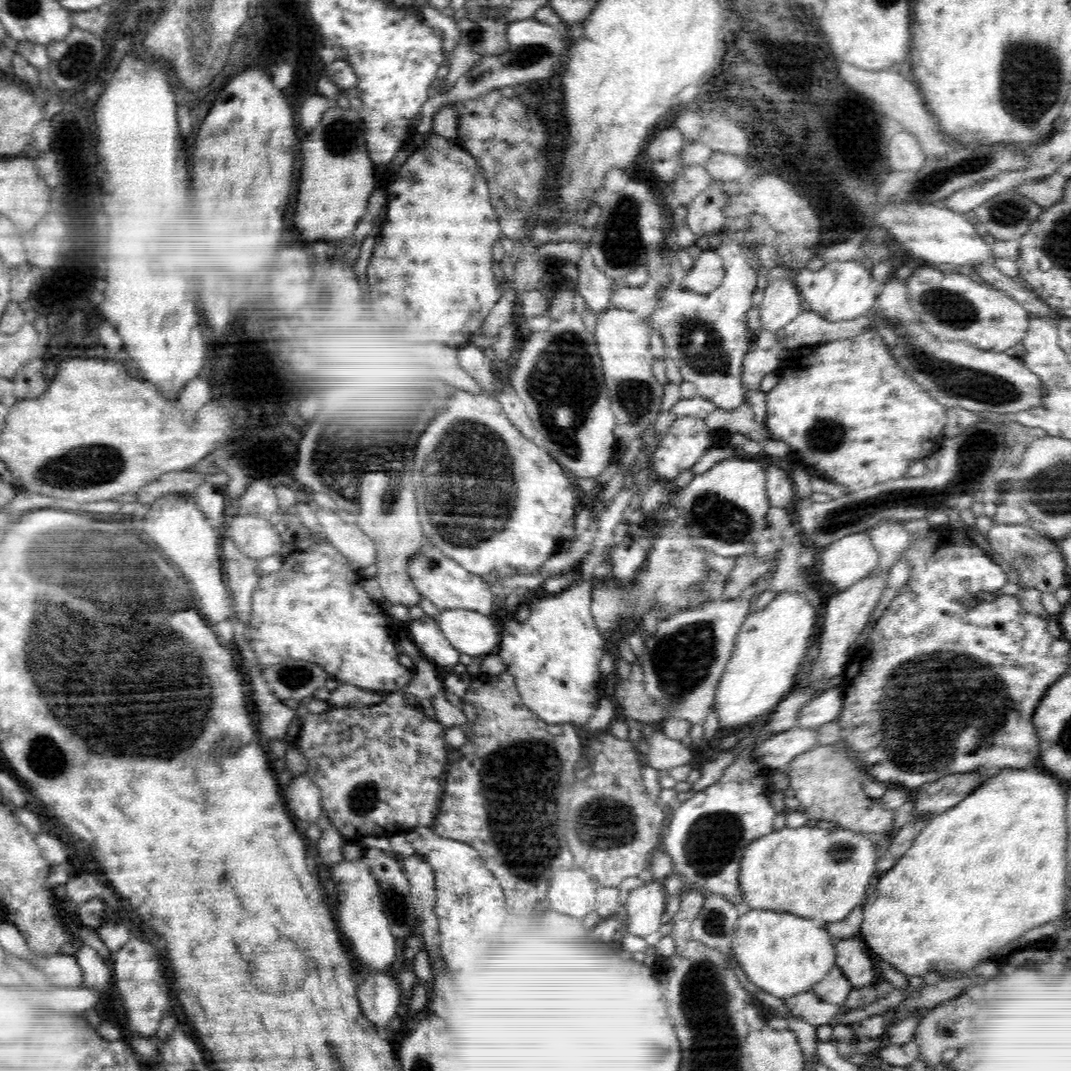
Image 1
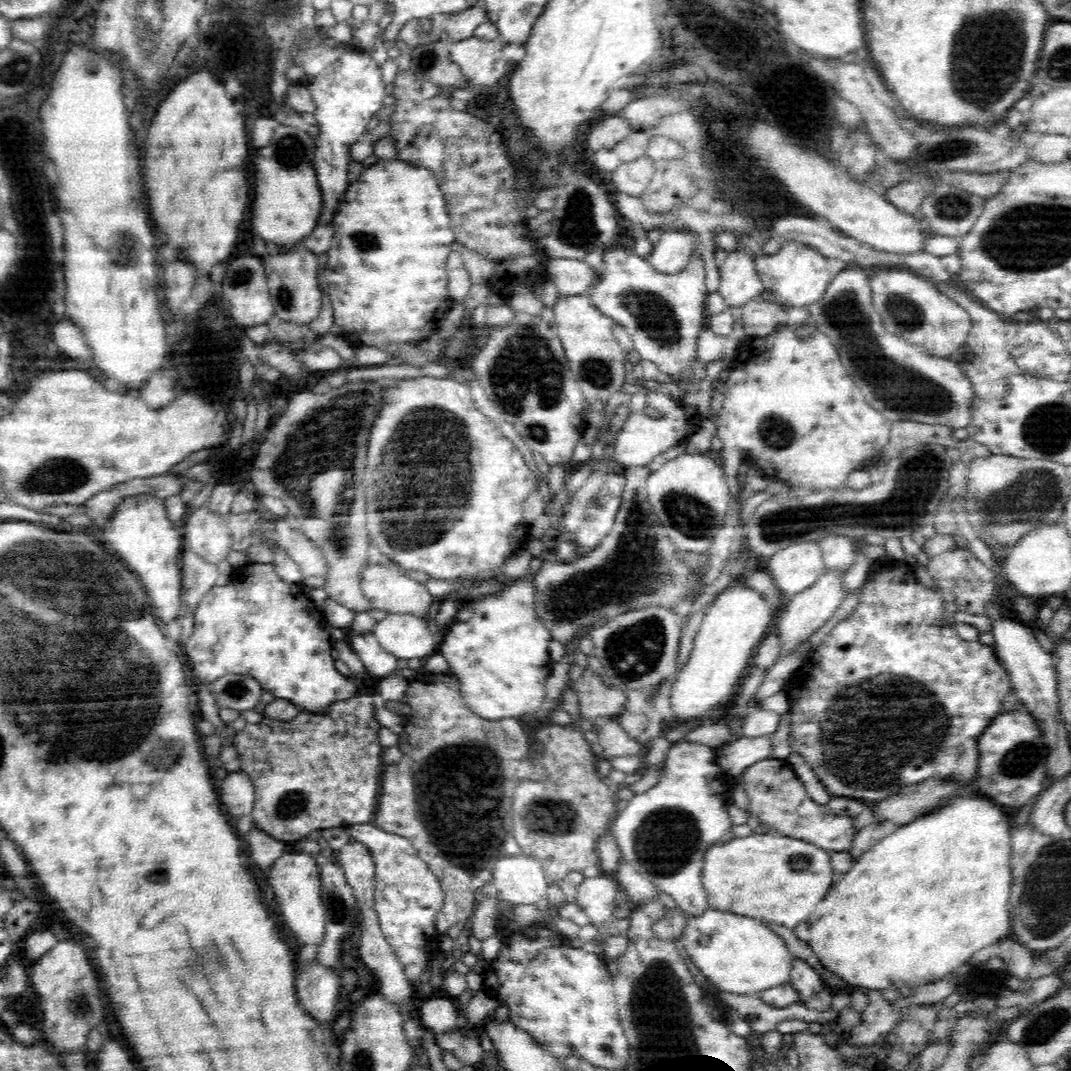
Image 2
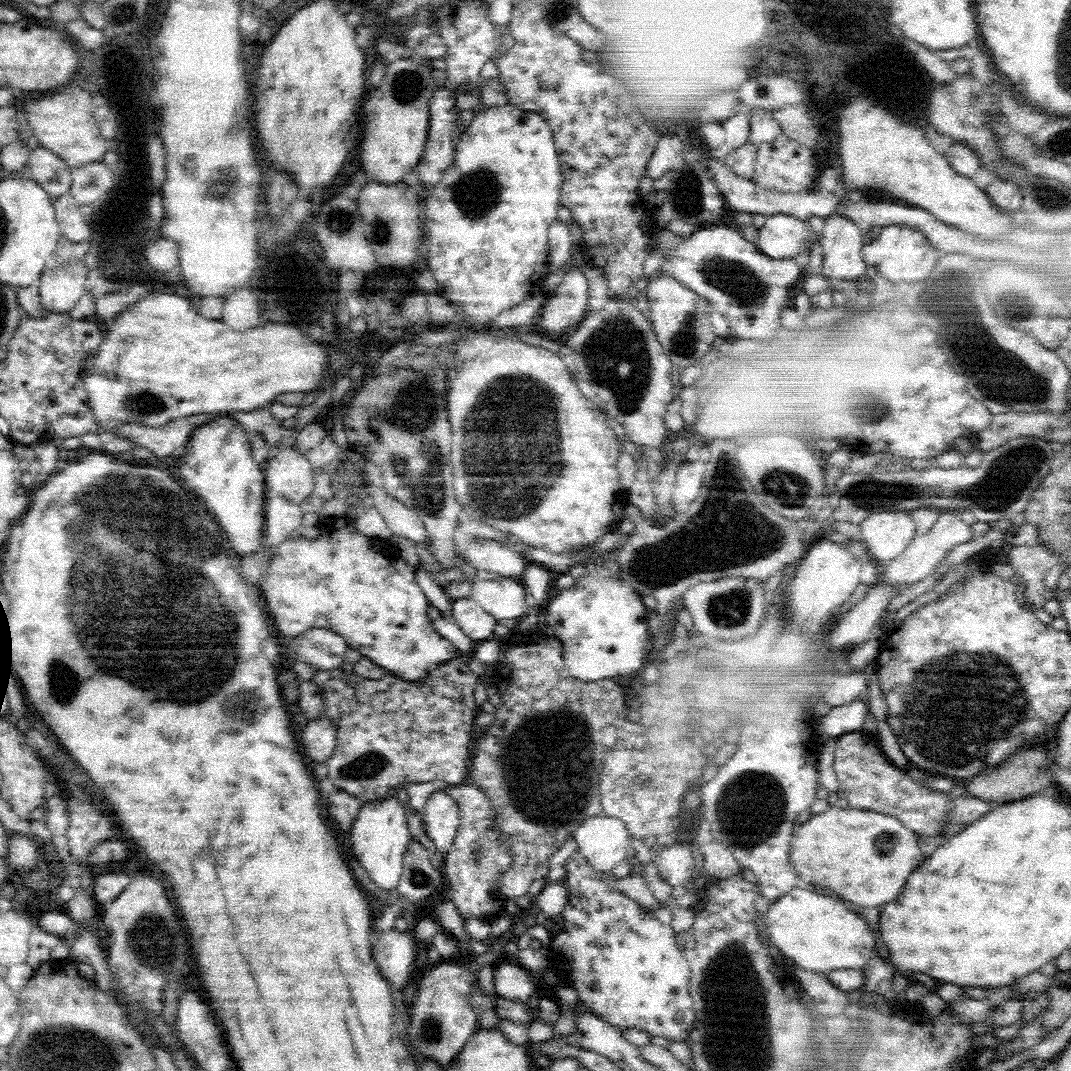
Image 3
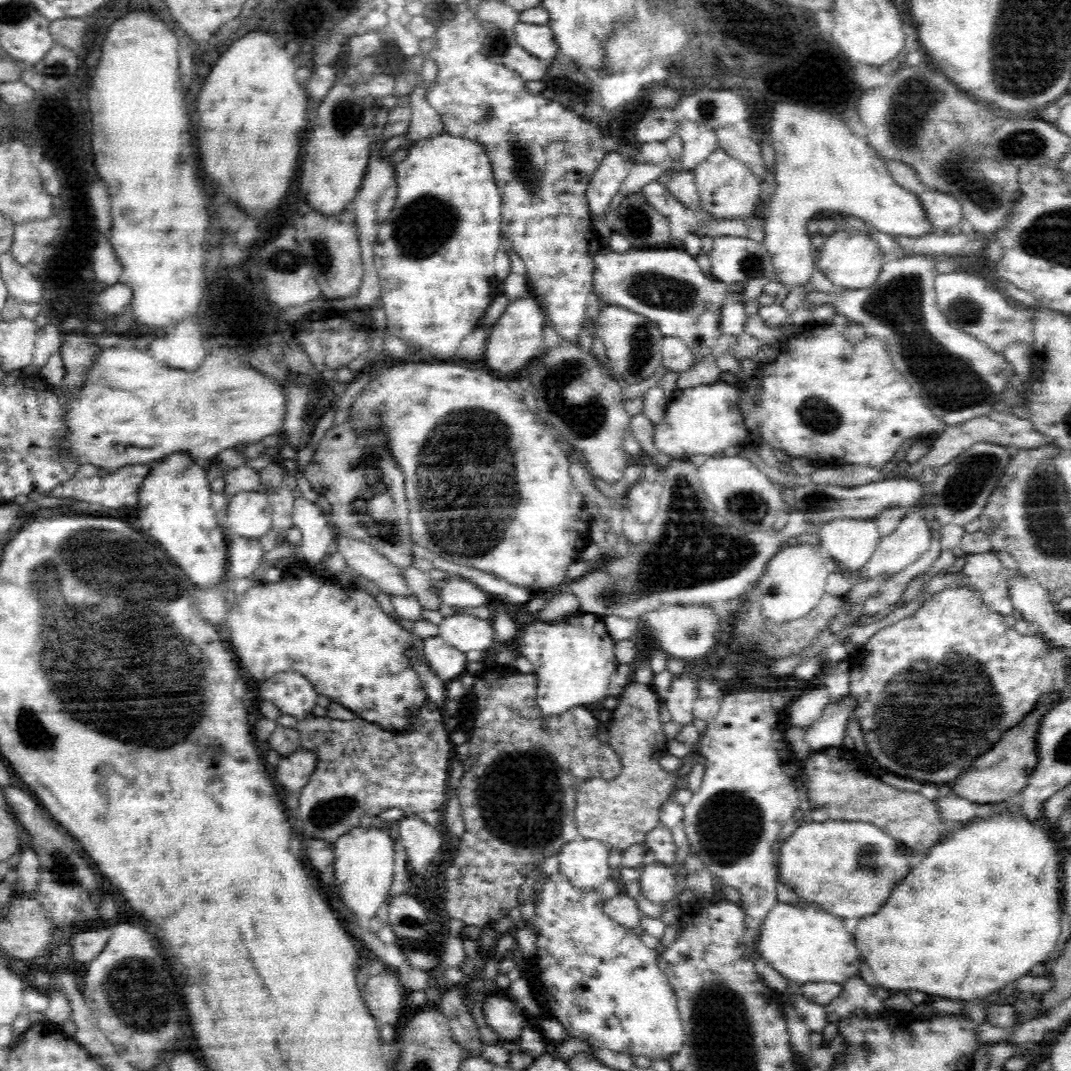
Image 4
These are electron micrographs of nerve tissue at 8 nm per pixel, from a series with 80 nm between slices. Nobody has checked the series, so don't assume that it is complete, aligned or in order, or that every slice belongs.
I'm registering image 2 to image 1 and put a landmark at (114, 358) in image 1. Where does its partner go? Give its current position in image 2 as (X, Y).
(74, 371)

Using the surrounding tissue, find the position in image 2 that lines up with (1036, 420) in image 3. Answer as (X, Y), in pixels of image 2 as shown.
(931, 428)

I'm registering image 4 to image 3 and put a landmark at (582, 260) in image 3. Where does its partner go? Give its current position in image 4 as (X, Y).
(529, 291)

